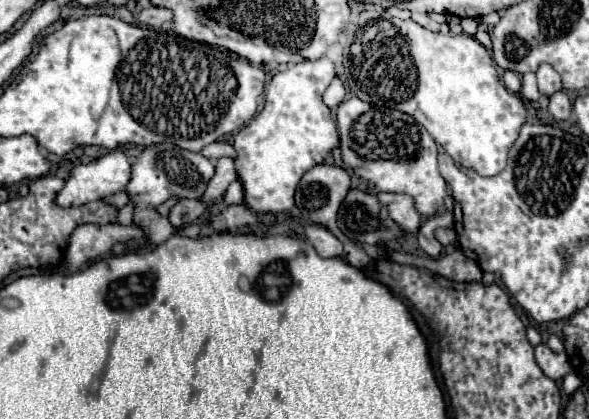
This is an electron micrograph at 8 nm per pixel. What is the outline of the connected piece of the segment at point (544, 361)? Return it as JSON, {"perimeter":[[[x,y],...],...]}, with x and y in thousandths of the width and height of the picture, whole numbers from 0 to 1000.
{"perimeter":[[[915,821],[908,831],[908,864],[922,883],[922,893],[942,912],[949,912],[956,897],[973,888],[973,874],[969,874],[963,845],[946,845],[929,821]]]}

